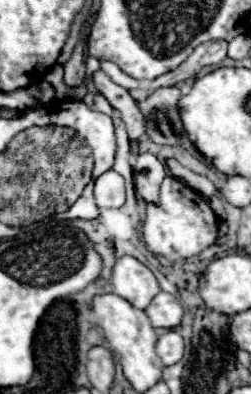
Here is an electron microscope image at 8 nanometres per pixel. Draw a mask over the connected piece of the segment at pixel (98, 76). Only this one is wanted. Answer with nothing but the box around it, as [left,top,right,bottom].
[94,70,146,140]

